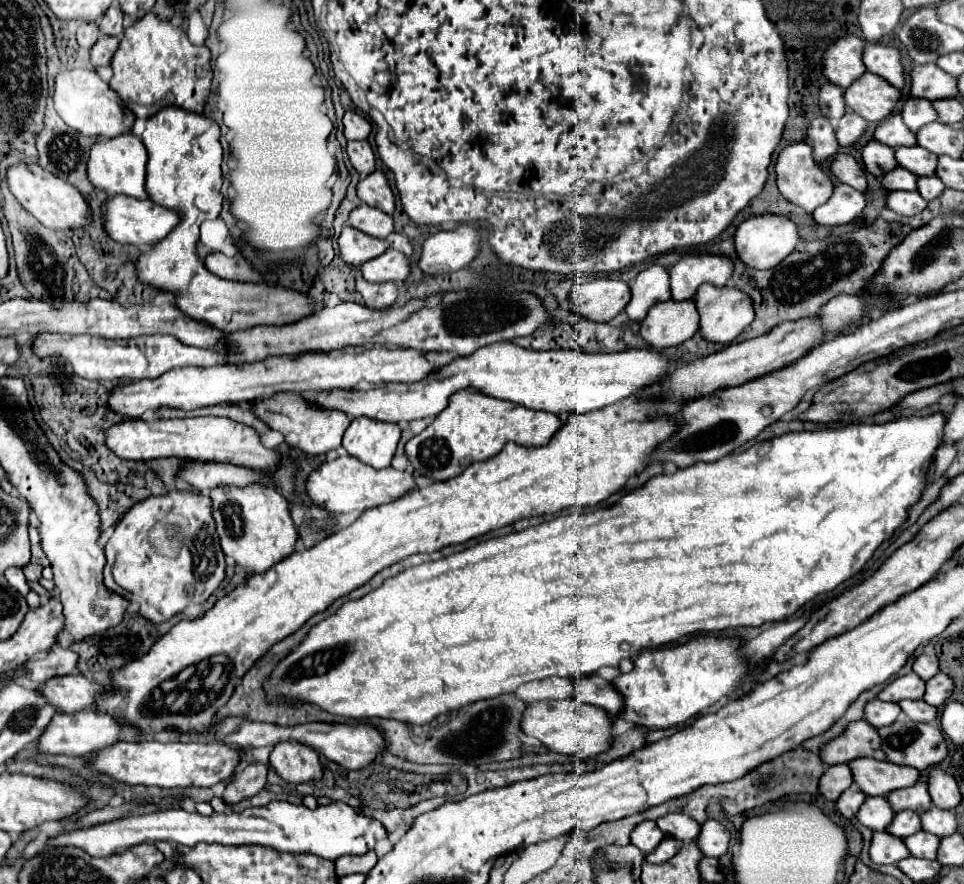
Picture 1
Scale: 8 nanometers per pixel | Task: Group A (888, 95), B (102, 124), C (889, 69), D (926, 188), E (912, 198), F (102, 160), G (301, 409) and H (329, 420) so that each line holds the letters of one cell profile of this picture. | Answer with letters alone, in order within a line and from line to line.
A
B
C
D
E
F
G H

